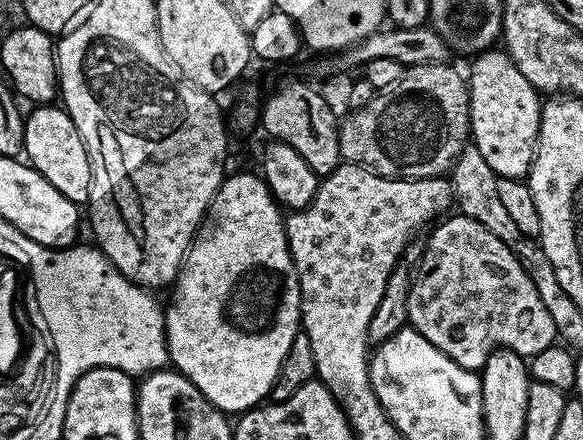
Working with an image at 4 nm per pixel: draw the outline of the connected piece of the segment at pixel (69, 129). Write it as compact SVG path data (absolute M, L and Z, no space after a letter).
M43 103L32 108L35 109L32 113L26 114L23 122L23 153L30 165L45 175L45 179L49 179L49 183L53 183L61 195L70 201L83 203L91 194L91 157L67 110L55 107L51 103Z

